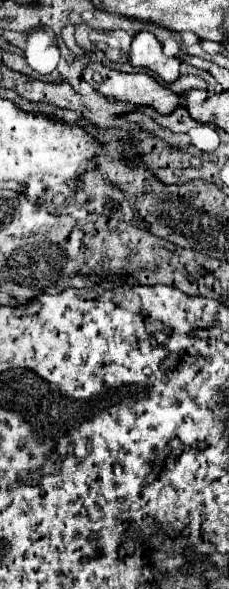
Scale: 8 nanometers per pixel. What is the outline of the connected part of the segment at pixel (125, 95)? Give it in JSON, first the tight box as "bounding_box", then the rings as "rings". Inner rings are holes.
{"bounding_box":[83,61,179,113],"rings":[[[91,61],[83,69],[83,81],[105,97],[135,105],[149,105],[159,113],[171,113],[179,105],[179,95],[161,87],[147,73],[113,71],[99,61]]]}

